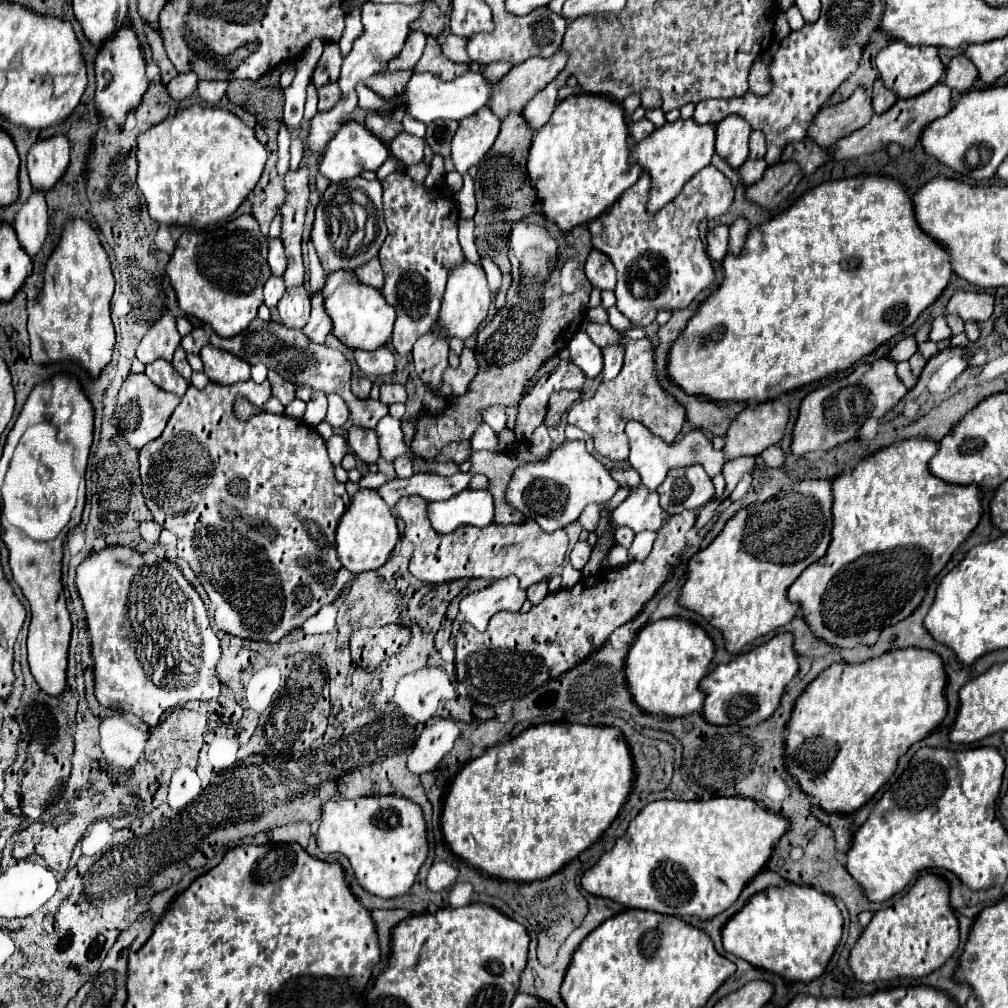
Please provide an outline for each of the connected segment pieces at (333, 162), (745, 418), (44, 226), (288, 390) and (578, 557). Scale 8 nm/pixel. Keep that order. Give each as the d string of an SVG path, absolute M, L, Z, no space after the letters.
M347 121L341 125L339 133L329 141L319 165L319 173L325 175L331 183L341 183L343 179L351 179L361 171L377 173L385 161L387 161L387 147L375 135L371 135L361 123Z
M771 399L765 403L759 403L757 407L747 407L743 409L733 421L731 427L725 433L725 445L723 445L723 455L727 461L733 461L737 457L757 457L761 455L767 447L777 445L785 433L785 425L789 419L789 407L781 399Z
M33 191L29 201L17 213L13 229L17 233L19 245L27 251L27 255L31 259L35 259L39 255L39 251L43 249L43 243L45 243L47 231L49 231L47 205L45 205L43 193Z
M269 371L267 381L271 383L273 397L277 397L283 405L289 405L295 399L295 385L289 383L289 381L285 381L285 379L281 379L275 371Z
M579 541L579 543L573 547L573 551L569 553L569 563L571 563L575 569L581 571L583 565L587 563L589 555L591 555L591 547L587 545L587 541Z

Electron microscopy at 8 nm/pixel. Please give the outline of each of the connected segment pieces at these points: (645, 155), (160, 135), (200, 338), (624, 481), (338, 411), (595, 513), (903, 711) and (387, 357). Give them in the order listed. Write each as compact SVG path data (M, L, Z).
M677 119L675 123L665 123L657 127L651 137L635 143L631 147L631 161L639 163L651 175L651 199L647 203L649 211L657 211L667 205L683 189L683 185L711 163L715 155L715 123L695 123L695 119Z
M191 105L139 135L137 159L137 185L147 199L151 219L163 225L191 225L201 230L226 221L237 211L263 173L267 151L255 137L253 129L249 129L235 113L211 105Z
M195 327L189 335L185 335L183 337L183 341L181 341L181 347L187 351L187 353L193 353L193 355L197 355L205 345L209 343L209 335L205 333L205 329L201 329L201 327Z
M621 469L621 471L611 471L611 477L617 479L621 487L637 487L639 485L639 475L633 469Z
M327 395L327 399L329 399L327 423L329 423L333 429L339 429L339 427L343 427L343 423L349 419L347 405L345 405L345 401L343 401L339 395Z
M589 505L589 507L583 511L583 515L577 519L577 523L581 523L581 527L591 533L591 531L595 529L597 521L599 521L599 511L601 511L601 509L603 509L603 505Z
M909 647L909 649L897 649L897 651L889 651L881 657L875 657L875 659L867 659L863 663L833 663L829 669L825 669L807 689L805 693L797 699L795 707L793 707L793 713L791 713L791 719L787 723L787 741L785 741L785 767L787 771L797 779L799 787L811 795L825 811L831 811L831 813L855 813L859 811L867 801L873 799L873 795L893 777L895 769L897 769L897 763L899 763L899 757L907 753L907 749L917 743L917 741L923 741L925 737L929 737L939 725L941 721L945 719L947 715L947 699L945 699L945 685L947 685L947 675L945 675L945 669L943 669L943 661L937 653L929 651L929 649L917 649L917 647Z
M379 347L375 351L355 351L355 361L369 377L387 377L395 373L395 357L389 347Z

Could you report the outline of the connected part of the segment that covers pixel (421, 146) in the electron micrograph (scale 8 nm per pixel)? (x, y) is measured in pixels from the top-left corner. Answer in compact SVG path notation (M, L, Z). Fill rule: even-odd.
M399 133L391 143L389 143L393 155L403 161L407 167L421 163L423 161L423 151L425 151L425 143L419 137L411 137L407 133Z

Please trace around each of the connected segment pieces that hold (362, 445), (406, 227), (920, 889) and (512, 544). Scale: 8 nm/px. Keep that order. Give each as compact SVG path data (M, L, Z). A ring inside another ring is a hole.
M351 427L347 441L353 449L353 453L365 463L365 465L373 465L379 459L379 445L377 445L377 435L369 429L361 429L361 427Z
M391 173L383 181L383 211L389 235L379 251L385 273L383 297L397 311L393 329L393 347L399 355L409 355L415 341L437 321L437 311L443 299L445 283L451 267L465 261L457 241L459 211L443 187L425 191L423 185L415 187L407 173Z
M927 873L895 905L877 911L857 939L849 955L855 977L863 983L889 981L897 977L927 977L939 969L959 947L959 921L949 905L949 883Z
M407 495L393 507L395 513L405 523L405 537L413 543L413 557L409 561L409 571L415 579L423 583L443 583L451 579L483 578L503 579L507 575L517 575L523 589L527 589L527 601L539 605L547 595L547 577L561 567L567 553L567 535L563 529L555 533L545 533L533 521L523 521L517 525L491 523L483 529L457 527L455 531L443 535L431 527L427 505L419 495ZM479 535L479 539L477 539ZM537 583L537 585L533 585Z

